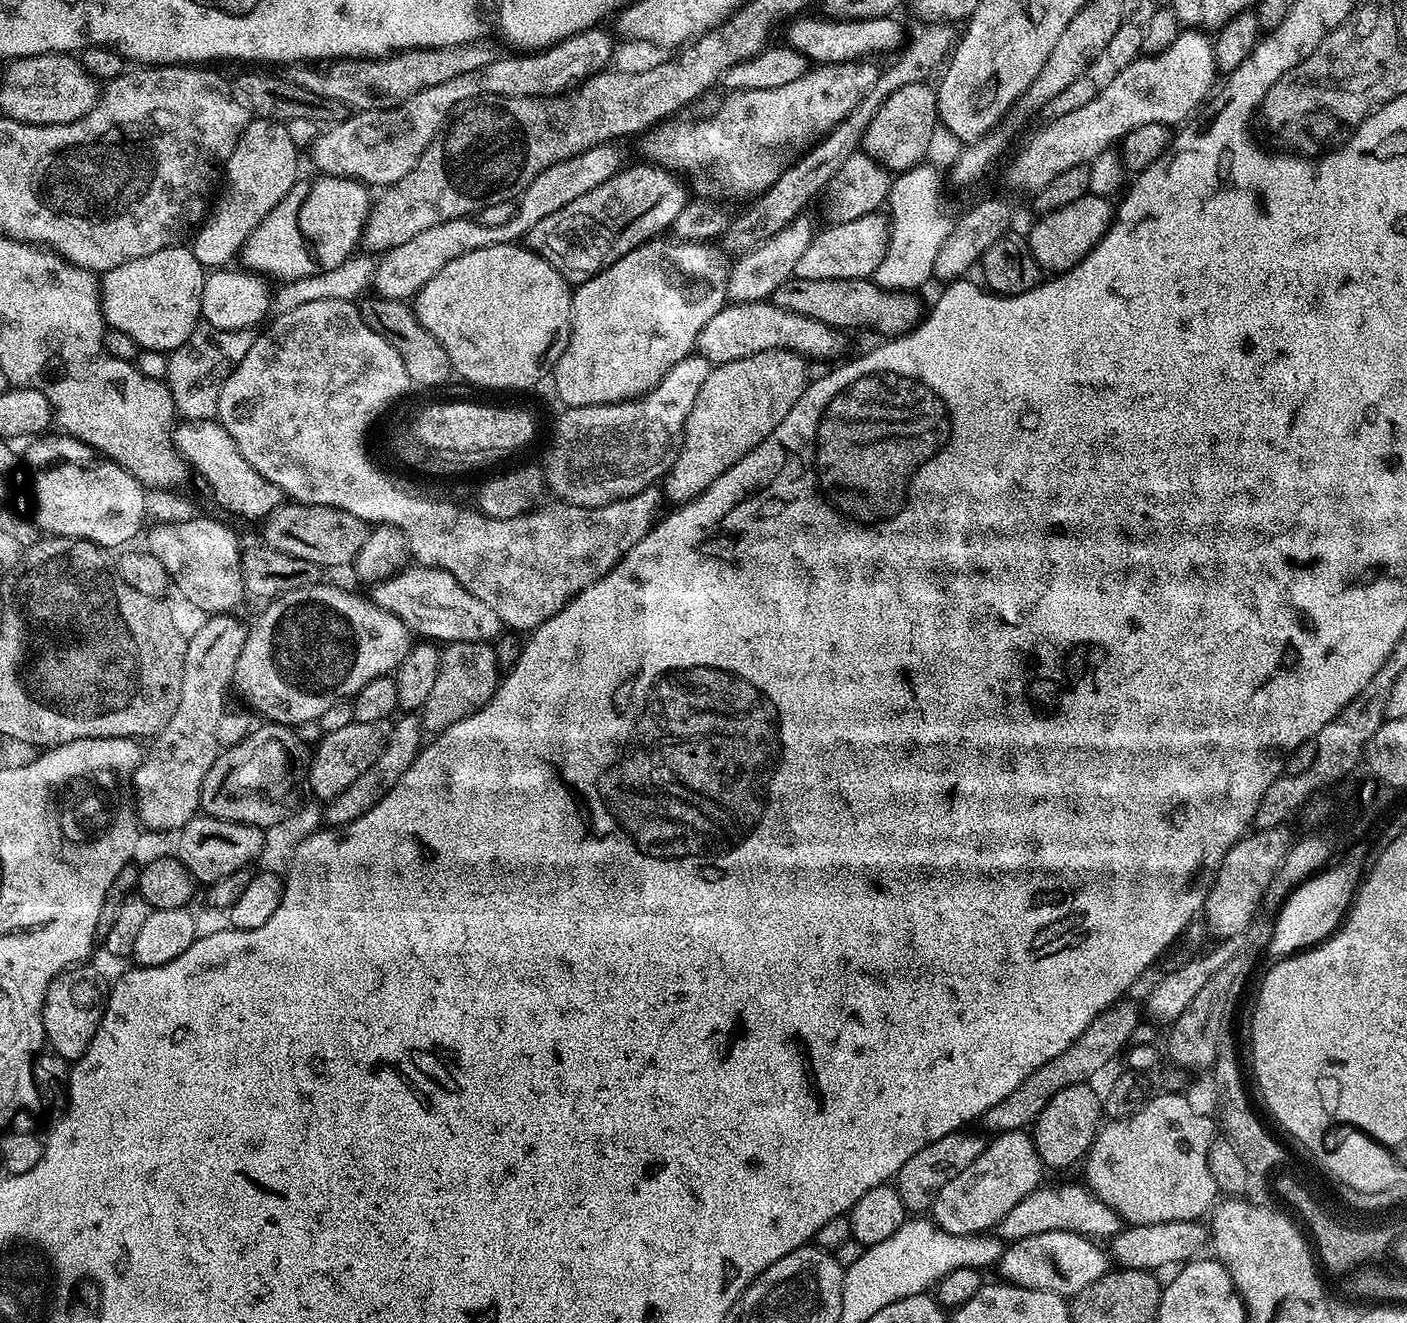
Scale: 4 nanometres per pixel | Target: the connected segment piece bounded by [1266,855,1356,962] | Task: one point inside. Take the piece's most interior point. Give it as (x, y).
(1315, 912)

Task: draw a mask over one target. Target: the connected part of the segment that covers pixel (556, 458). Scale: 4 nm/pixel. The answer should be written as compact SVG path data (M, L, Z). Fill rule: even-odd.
M693 354L674 365L659 386L639 400L581 408L565 407L556 424L552 445L542 460L547 491L552 491L557 501L583 508L597 508L636 496L642 490L653 487L671 473L672 464L680 453L680 445L684 443L684 423L690 414L690 406L694 406L694 398L698 398L698 390L702 390L702 382L706 382L712 370L713 365L708 363L705 356Z

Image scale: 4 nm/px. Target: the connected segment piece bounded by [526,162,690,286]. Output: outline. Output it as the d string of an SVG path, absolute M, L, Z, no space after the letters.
M650 162L643 163L625 167L602 186L594 186L582 198L562 206L562 210L554 210L550 218L542 218L538 226L529 230L526 247L550 262L569 285L575 286L586 283L638 245L667 233L682 214L689 193L673 173Z

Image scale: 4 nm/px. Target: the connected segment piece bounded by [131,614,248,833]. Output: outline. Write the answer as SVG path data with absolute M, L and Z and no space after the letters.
M209 615L205 619L208 621L196 633L193 631L189 635L178 710L155 737L156 745L149 752L147 749L132 775L134 807L139 823L145 829L175 833L201 811L202 782L222 752L218 726L226 713L224 695L233 687L232 672L236 669L238 654L242 654L242 646L248 637L246 624L234 615Z

